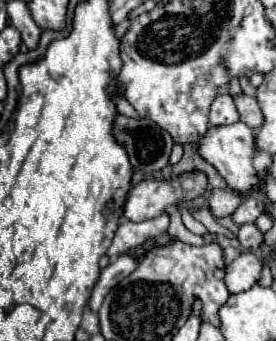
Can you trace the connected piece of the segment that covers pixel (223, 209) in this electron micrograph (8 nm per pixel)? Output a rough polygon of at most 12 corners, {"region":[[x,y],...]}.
{"region":[[212,189],[210,213],[230,217],[246,195],[234,189]]}

